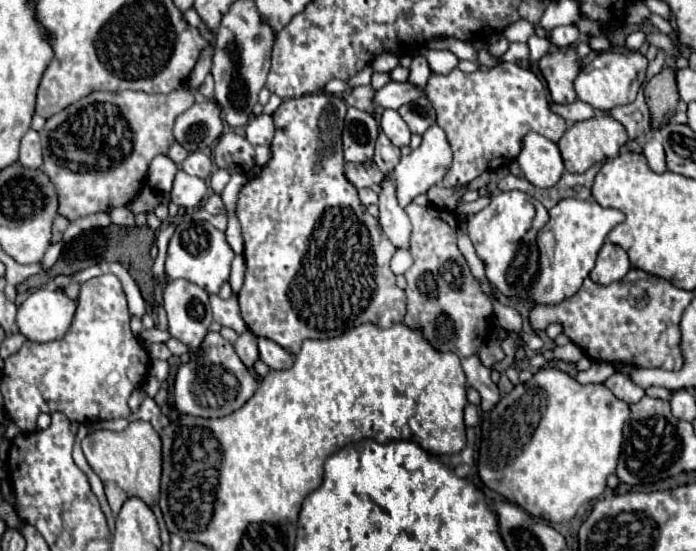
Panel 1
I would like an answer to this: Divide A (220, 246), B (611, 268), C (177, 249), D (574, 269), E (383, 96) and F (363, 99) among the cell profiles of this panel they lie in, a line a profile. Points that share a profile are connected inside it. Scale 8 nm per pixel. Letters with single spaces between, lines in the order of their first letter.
A C
B
D
E
F

